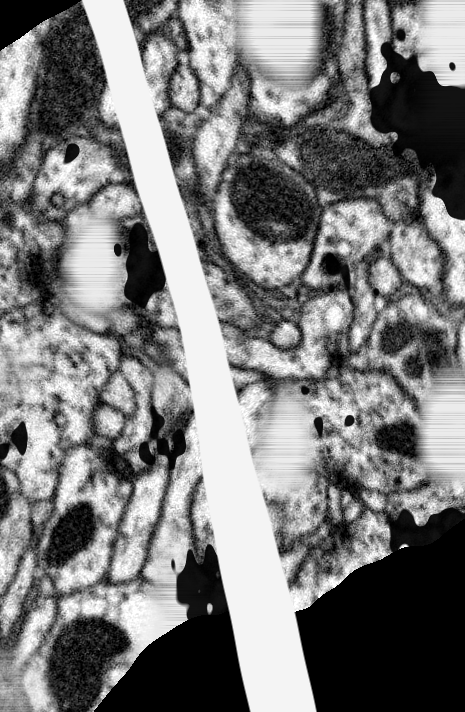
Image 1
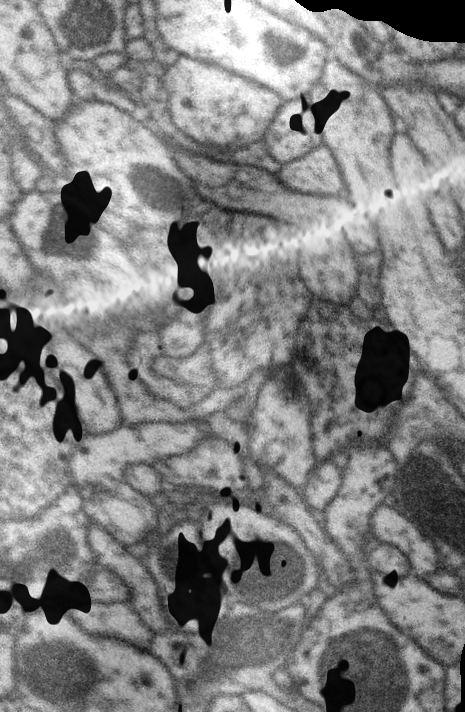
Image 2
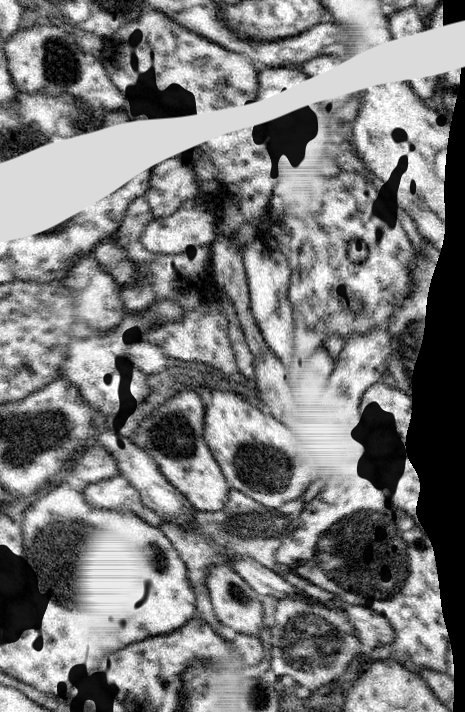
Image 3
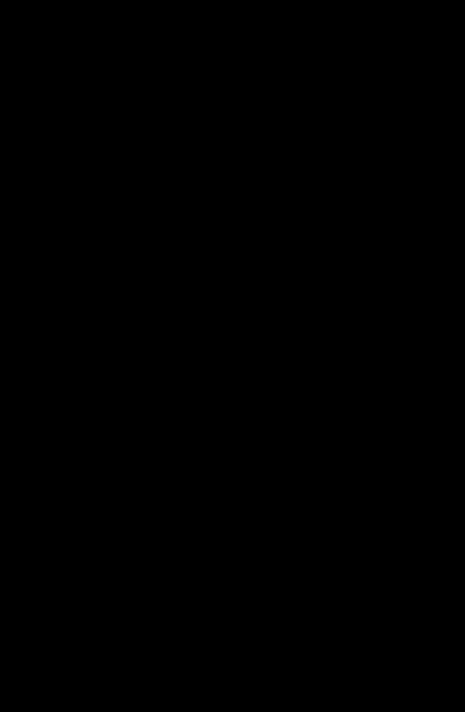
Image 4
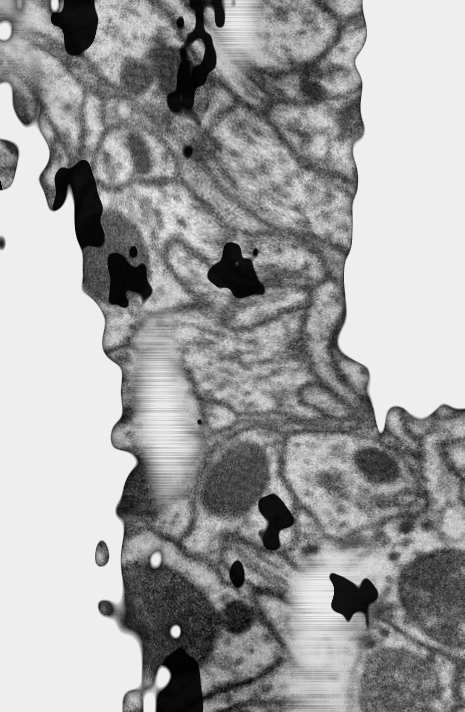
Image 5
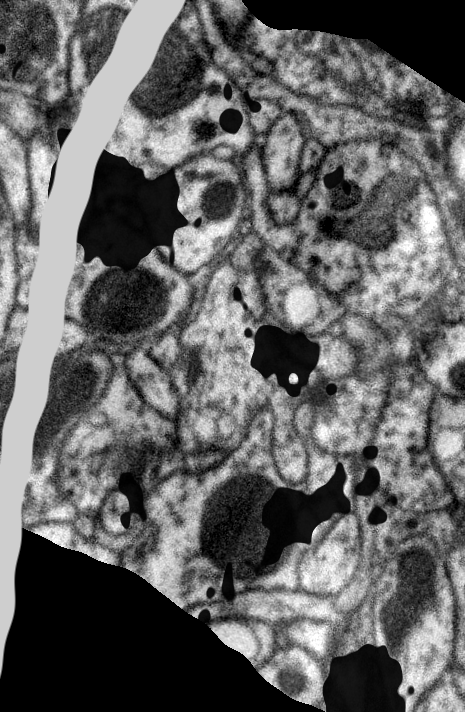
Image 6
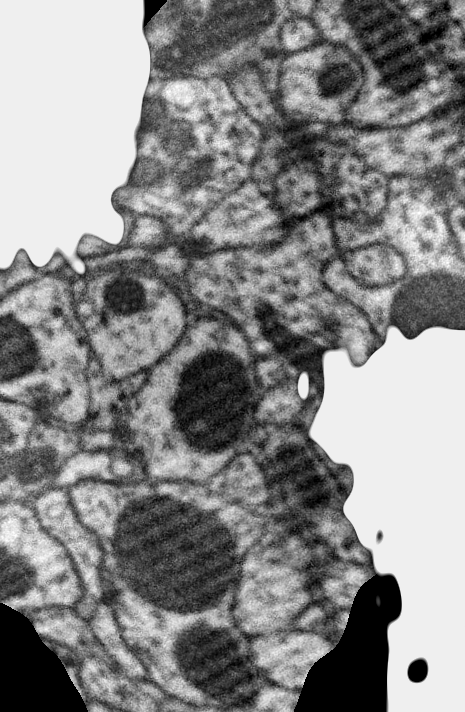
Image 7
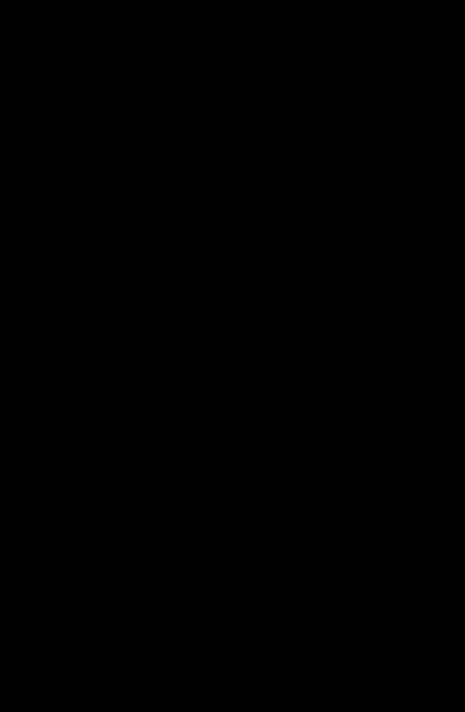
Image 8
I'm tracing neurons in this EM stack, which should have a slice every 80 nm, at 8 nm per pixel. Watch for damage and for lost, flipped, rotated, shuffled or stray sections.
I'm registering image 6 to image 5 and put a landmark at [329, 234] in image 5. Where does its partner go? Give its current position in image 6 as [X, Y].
[382, 397]

